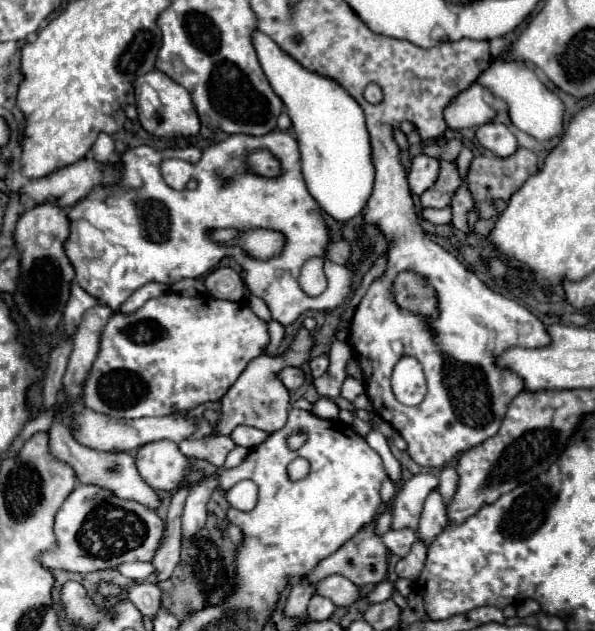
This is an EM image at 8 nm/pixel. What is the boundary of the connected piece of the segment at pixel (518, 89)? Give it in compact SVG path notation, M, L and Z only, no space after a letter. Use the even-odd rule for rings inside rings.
M495 60L481 78L477 78L481 86L487 86L495 96L501 96L509 104L509 116L511 122L527 132L529 136L537 140L549 140L557 134L561 134L561 124L563 124L563 110L561 106L549 106L549 94L553 94L529 68L525 62L515 62L515 60Z

